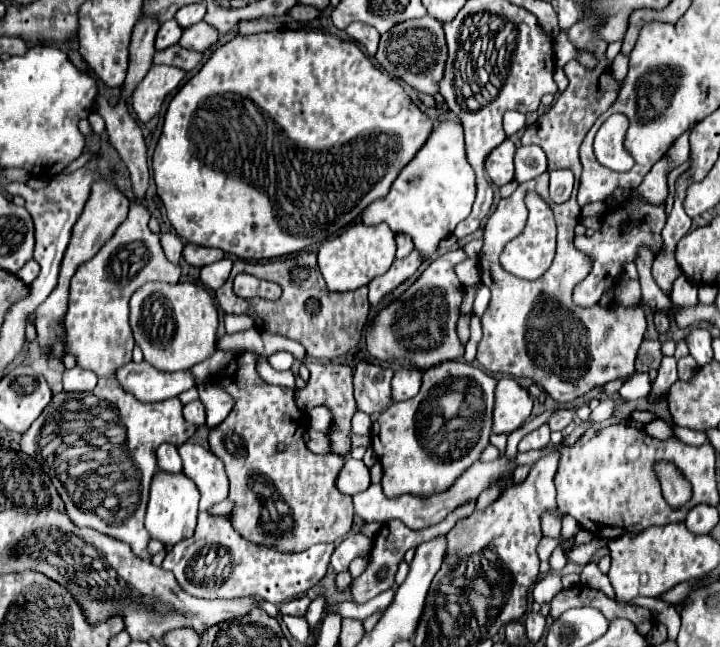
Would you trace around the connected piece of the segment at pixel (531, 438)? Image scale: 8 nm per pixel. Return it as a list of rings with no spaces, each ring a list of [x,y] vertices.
[[[543,423],[541,427],[533,429],[519,441],[519,451],[529,451],[529,449],[543,449],[549,445],[549,427]]]

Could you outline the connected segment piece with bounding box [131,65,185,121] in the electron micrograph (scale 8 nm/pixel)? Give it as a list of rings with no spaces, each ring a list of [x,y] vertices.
[[[153,65],[131,97],[137,117],[141,121],[149,121],[153,115],[157,115],[165,97],[181,83],[183,77],[185,77],[185,71],[177,67]]]

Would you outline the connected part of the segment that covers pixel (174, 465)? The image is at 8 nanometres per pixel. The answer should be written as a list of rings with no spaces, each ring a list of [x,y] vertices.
[[[165,443],[157,449],[157,465],[161,471],[167,473],[181,473],[181,457],[177,453],[177,447]]]

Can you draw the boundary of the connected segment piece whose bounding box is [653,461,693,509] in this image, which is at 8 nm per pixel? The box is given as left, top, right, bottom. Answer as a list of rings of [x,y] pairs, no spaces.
[[[657,461],[655,467],[655,473],[657,473],[657,479],[661,483],[661,489],[663,489],[663,497],[665,501],[673,507],[673,509],[679,509],[683,507],[691,495],[693,495],[693,489],[689,485],[689,481],[685,481],[683,473],[677,469],[675,463],[671,461]]]

